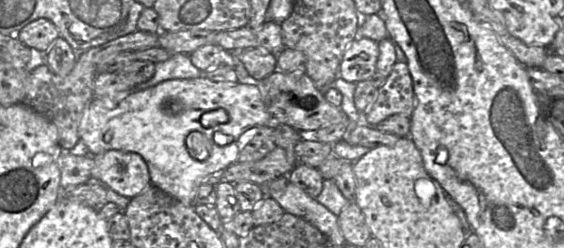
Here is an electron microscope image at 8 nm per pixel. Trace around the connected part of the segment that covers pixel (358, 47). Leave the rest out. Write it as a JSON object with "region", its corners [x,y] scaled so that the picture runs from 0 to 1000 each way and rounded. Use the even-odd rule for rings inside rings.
{"region":[[[649,149],[629,153],[610,210],[601,306],[629,339],[654,323],[668,286],[670,226],[670,169]]]}

